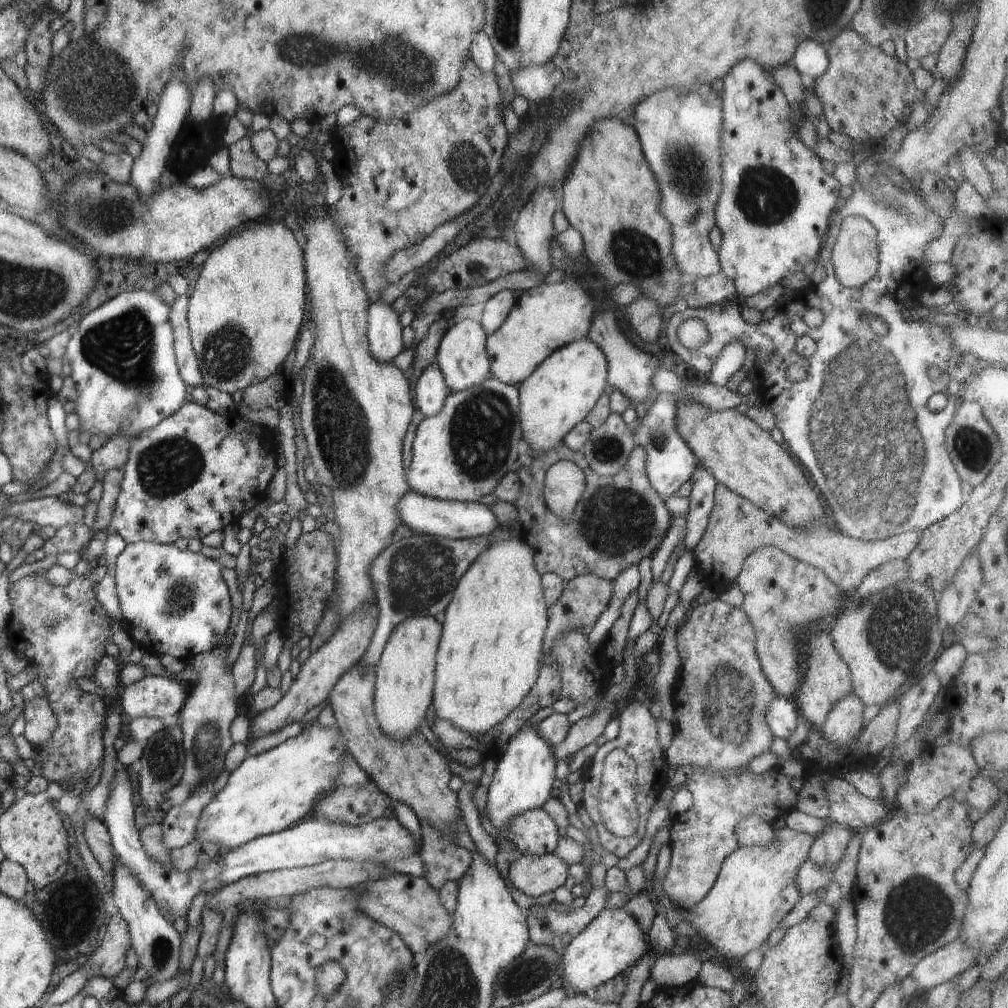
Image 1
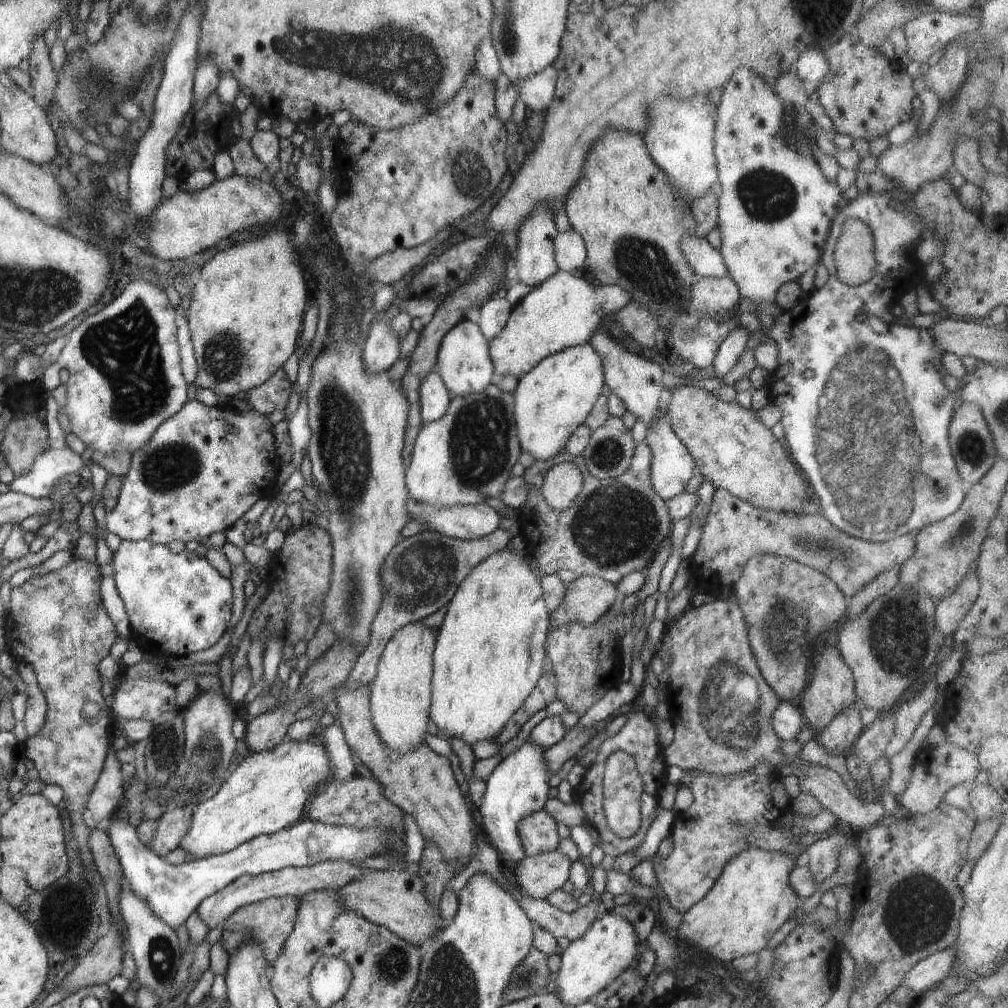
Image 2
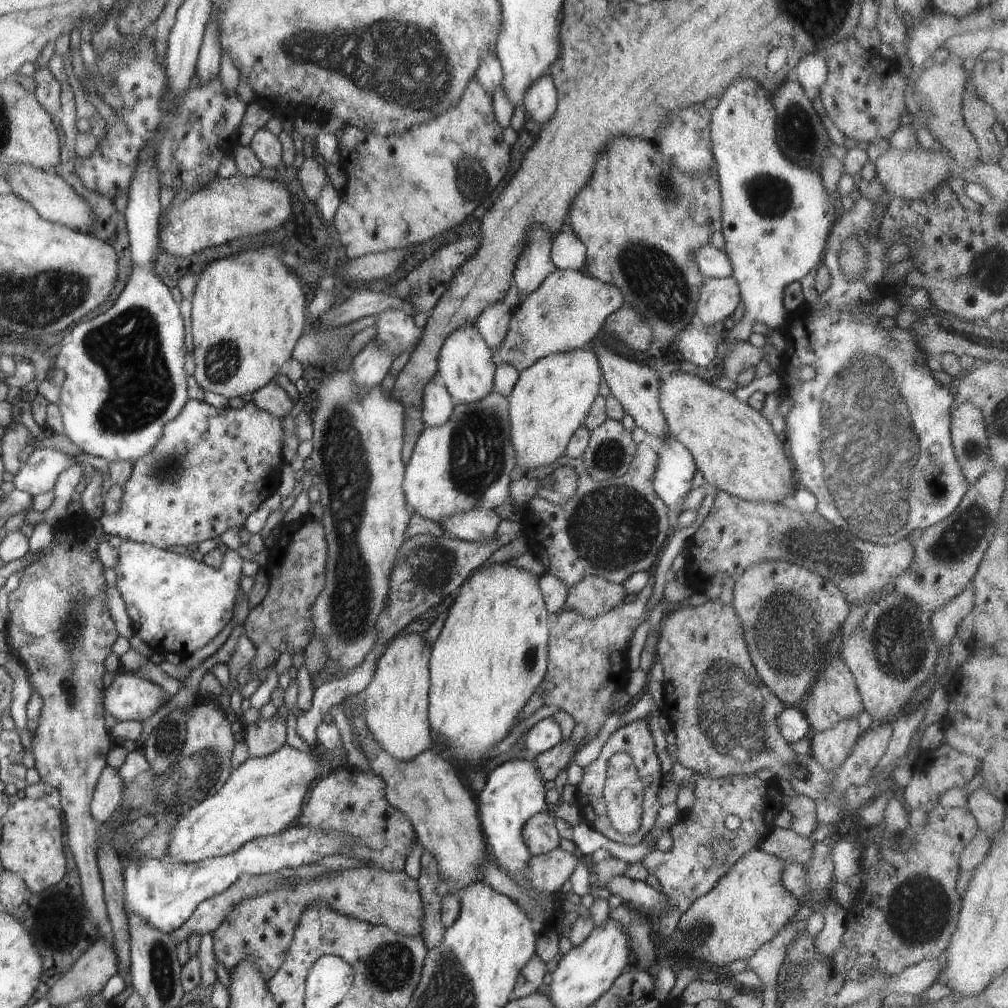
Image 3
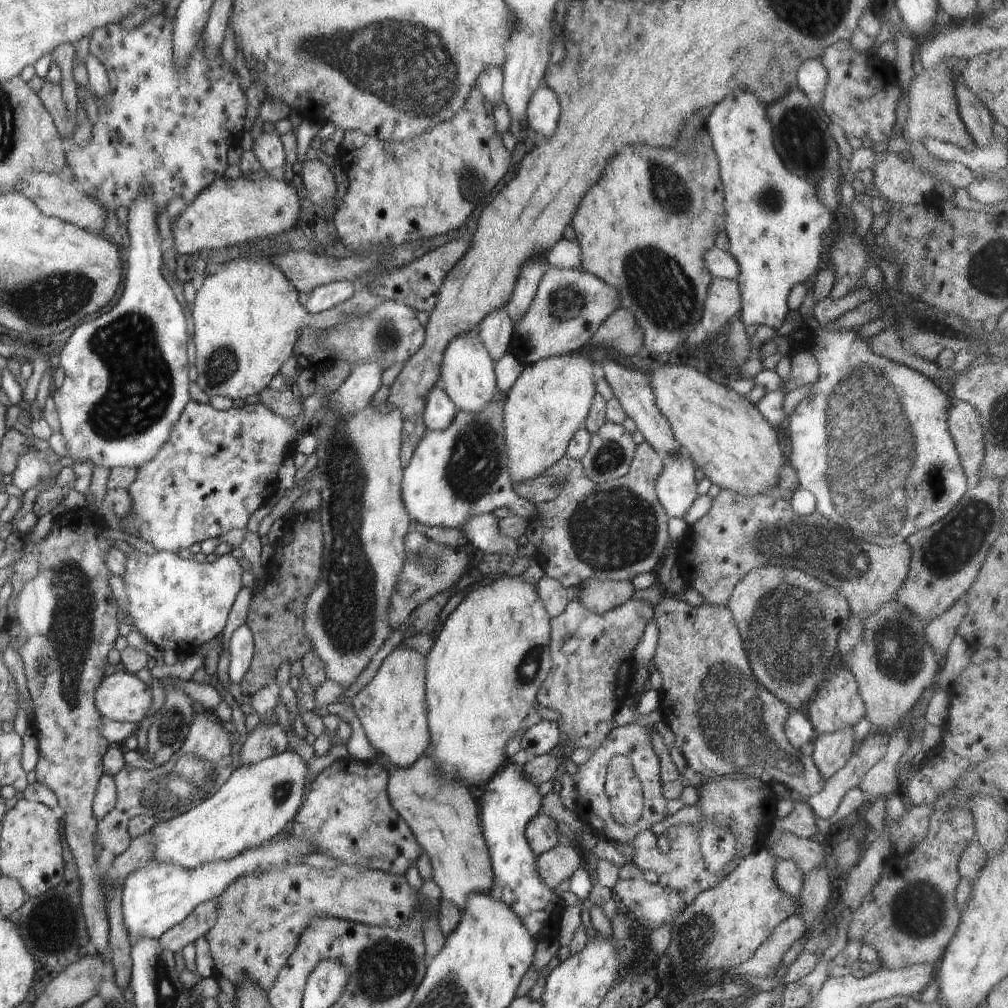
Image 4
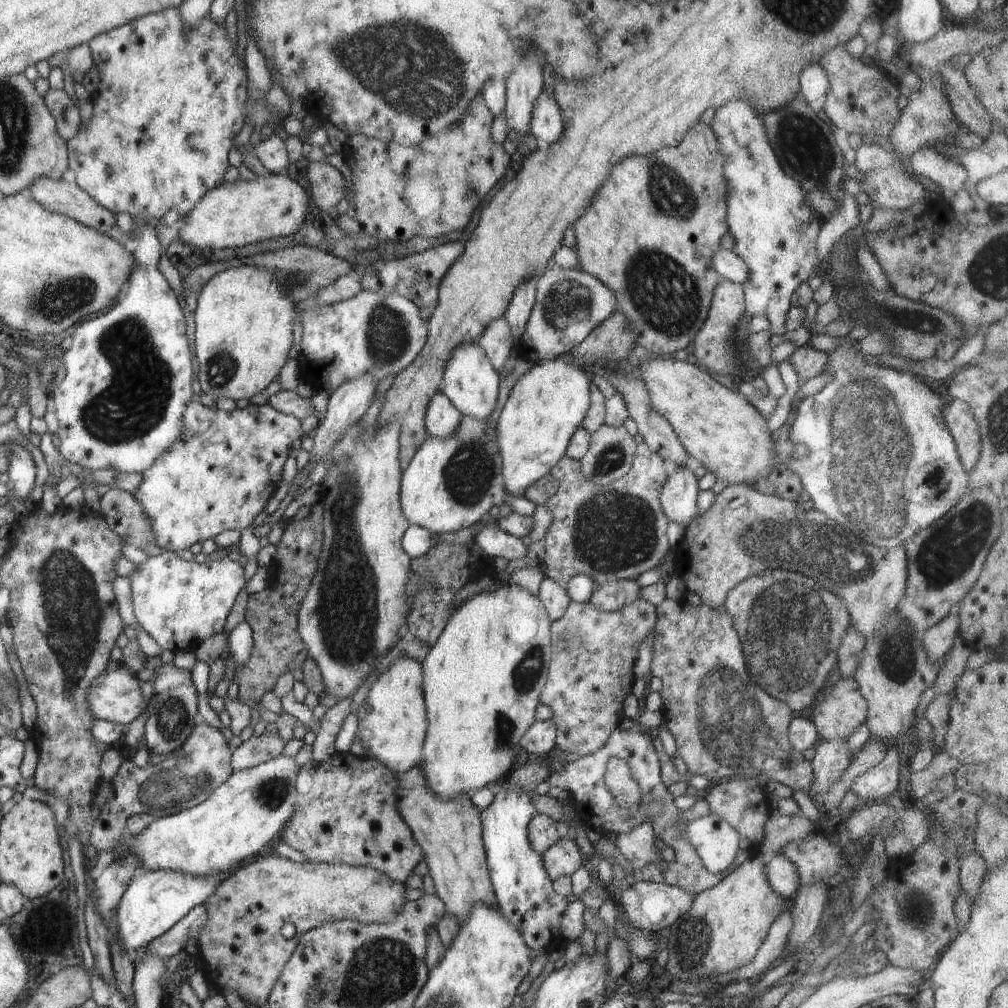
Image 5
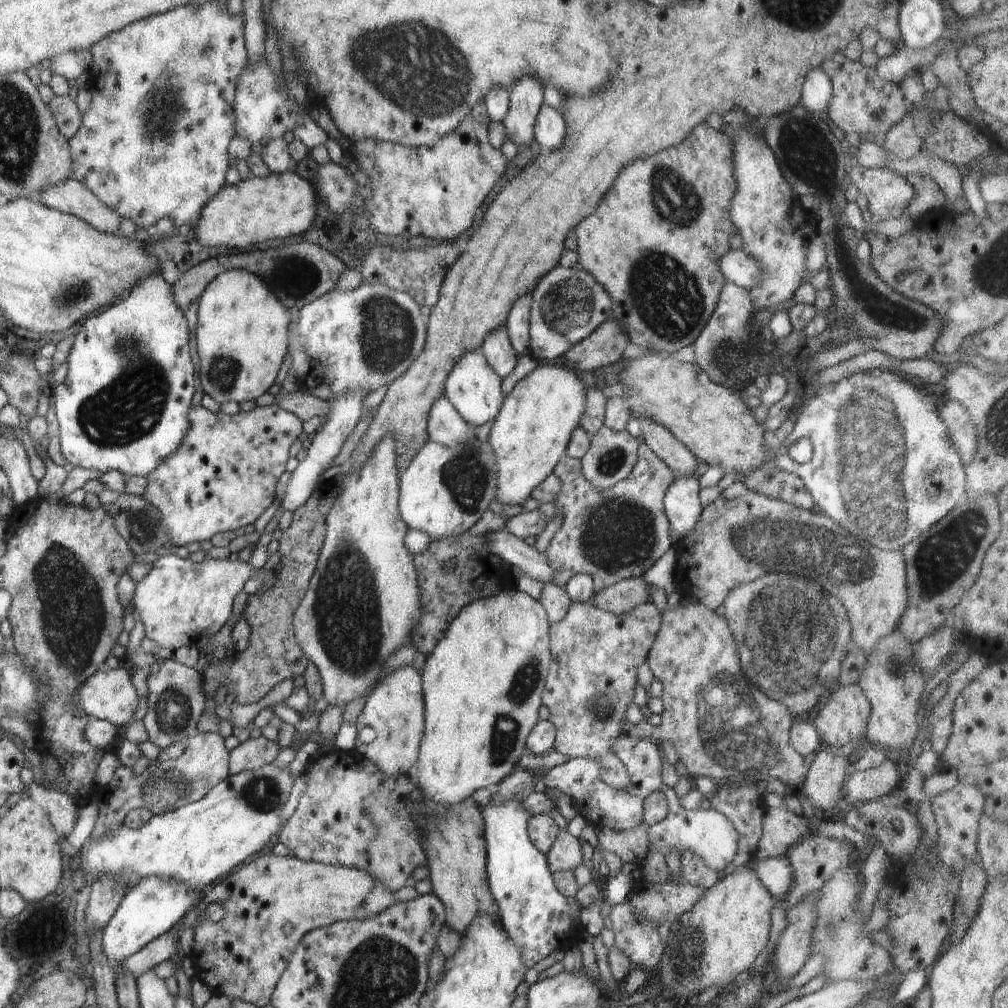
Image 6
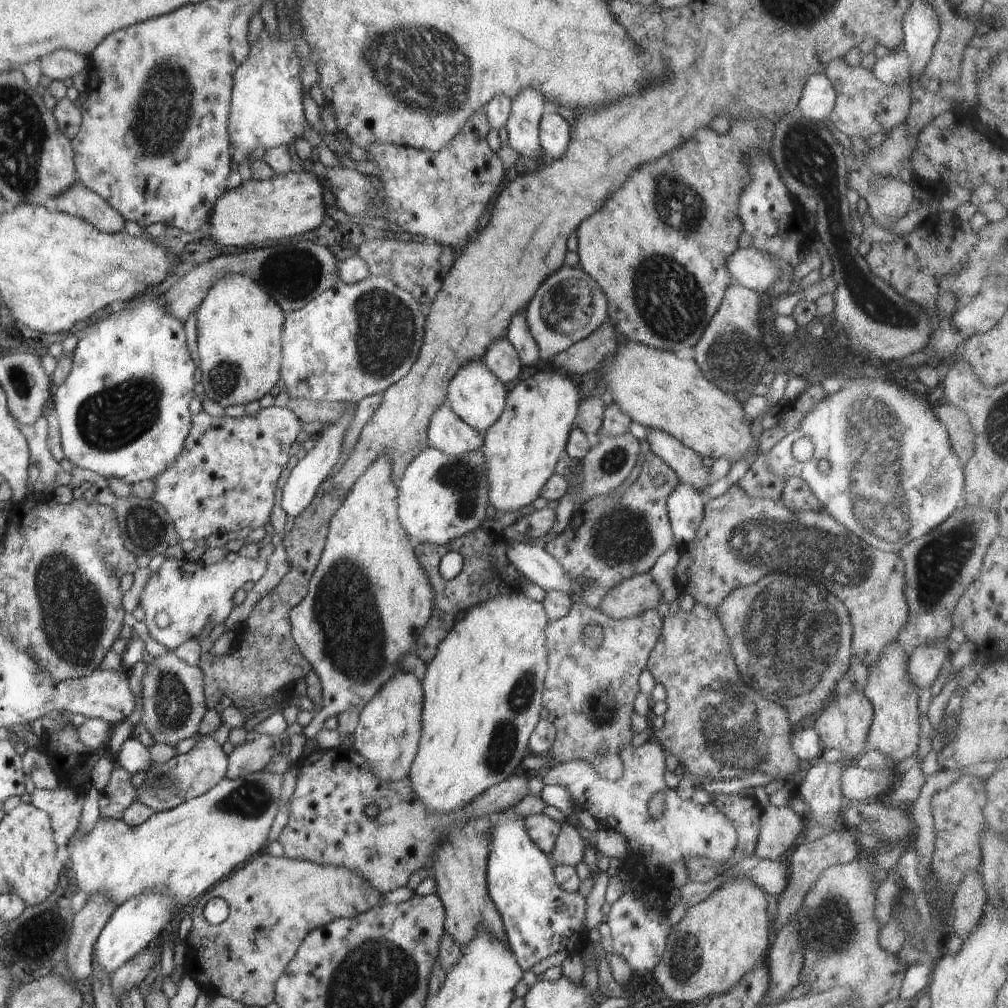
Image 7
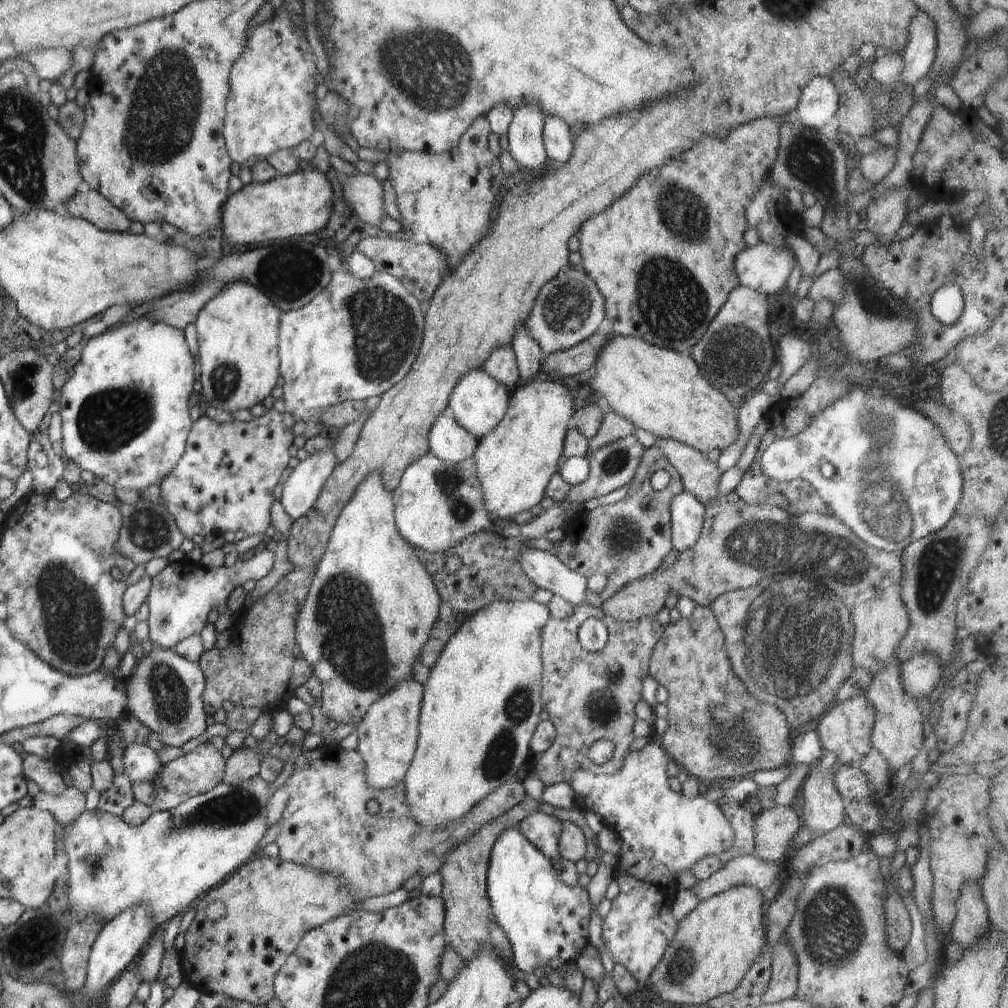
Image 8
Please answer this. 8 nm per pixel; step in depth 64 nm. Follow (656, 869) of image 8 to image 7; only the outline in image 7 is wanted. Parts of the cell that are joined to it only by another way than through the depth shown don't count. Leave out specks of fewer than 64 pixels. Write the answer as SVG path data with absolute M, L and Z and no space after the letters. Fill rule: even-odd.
M655 740L634 747L628 744L620 750L620 760L624 766L624 772L618 780L606 780L602 778L590 766L586 760L574 760L560 765L552 766L548 772L541 775L541 781L546 785L558 785L566 788L572 796L575 811L588 810L597 820L600 826L609 826L617 833L625 837L627 852L623 857L623 874L631 875L630 880L624 884L624 894L611 905L610 912L606 917L610 938L612 938L613 953L622 956L633 970L636 976L642 976L651 972L660 962L666 948L666 940L670 934L671 924L668 920L668 911L656 906L656 900L660 898L666 902L666 895L672 888L669 876L669 868L672 864L684 864L690 856L705 857L714 864L723 864L734 856L737 847L737 832L723 812L720 812L711 802L695 804L691 799L684 800L678 796L675 790L670 790L664 780L666 772L666 752ZM654 794L664 794L664 812L658 818L652 818L648 812L648 802Z

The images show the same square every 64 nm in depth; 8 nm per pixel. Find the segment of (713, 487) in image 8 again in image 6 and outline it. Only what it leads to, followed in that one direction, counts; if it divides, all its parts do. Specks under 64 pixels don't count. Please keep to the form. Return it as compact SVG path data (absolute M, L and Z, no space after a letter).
M640 420L642 438L647 447L663 460L677 476L692 476L699 460L662 424L654 420Z

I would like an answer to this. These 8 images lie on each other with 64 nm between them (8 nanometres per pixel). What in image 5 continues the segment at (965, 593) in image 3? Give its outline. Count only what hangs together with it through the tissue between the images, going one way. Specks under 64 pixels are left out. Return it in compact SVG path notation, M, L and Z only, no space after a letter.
M955 611L948 614L944 620L930 626L926 632L923 633L924 650L926 656L932 662L940 662L945 657L948 657L954 638L959 632L959 618Z

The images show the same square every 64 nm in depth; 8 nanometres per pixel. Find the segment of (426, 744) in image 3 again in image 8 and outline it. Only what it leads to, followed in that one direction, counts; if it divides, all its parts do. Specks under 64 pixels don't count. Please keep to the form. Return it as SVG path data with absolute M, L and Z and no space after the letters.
M415 679L408 682L402 680L378 702L374 702L358 724L355 730L357 751L364 760L366 784L372 788L394 788L403 782L416 752L423 692L423 684Z

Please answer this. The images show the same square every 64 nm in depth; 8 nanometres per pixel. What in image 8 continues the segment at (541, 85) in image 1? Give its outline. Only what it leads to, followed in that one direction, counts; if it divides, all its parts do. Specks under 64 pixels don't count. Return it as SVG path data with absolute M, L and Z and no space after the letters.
M545 116L542 142L548 158L555 165L566 164L566 160L570 158L570 152L574 150L570 127L558 116Z

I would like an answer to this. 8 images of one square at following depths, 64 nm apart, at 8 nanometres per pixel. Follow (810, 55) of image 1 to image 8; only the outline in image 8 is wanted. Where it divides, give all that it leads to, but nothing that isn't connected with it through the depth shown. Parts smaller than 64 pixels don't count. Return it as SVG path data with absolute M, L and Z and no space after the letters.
M816 76L802 89L796 112L801 122L814 130L832 126L838 110L838 90L828 77Z

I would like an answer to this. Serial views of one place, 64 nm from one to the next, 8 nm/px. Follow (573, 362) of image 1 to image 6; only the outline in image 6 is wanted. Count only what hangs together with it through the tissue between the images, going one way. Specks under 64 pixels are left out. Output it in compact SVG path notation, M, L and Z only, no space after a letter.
M561 361L538 364L538 366L521 379L503 398L498 416L492 422L488 443L494 452L496 460L496 501L495 507L501 504L516 504L522 506L560 462L570 442L575 428L580 427L582 414L586 408L587 386L577 371L566 366Z

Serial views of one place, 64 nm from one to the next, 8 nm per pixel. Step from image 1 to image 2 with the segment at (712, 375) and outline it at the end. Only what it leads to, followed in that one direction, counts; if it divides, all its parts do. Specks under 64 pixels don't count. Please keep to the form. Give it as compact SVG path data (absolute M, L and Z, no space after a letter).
M742 326L730 332L730 336L720 344L713 360L714 377L723 380L724 376L736 366L738 358L747 349L746 342L749 336L749 330Z

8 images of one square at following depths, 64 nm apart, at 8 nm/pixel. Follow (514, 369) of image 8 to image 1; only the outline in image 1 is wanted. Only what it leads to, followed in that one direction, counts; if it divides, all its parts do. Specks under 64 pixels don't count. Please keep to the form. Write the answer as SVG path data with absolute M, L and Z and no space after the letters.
M502 289L485 302L482 318L479 322L487 335L498 330L502 322L506 320L517 301L515 294L516 290Z

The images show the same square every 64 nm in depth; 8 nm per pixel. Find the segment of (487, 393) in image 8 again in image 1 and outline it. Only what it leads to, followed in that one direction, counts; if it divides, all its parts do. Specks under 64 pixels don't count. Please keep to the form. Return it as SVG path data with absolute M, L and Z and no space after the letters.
M474 319L451 323L440 341L434 362L442 372L446 386L451 392L478 387L491 374L488 360L487 334L482 324Z

